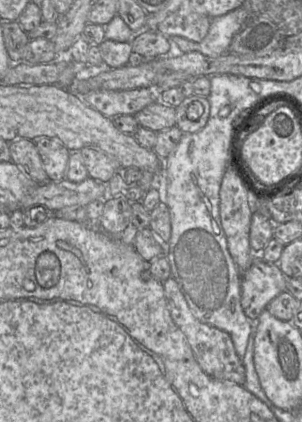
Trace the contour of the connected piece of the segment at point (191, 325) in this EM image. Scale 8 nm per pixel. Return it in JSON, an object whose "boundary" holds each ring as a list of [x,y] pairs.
{"boundary":[[[172,276],[163,282],[163,287],[171,317],[184,334],[201,369],[215,379],[244,385],[245,368],[236,353],[230,335],[223,330],[199,321],[193,315],[178,283]]]}

